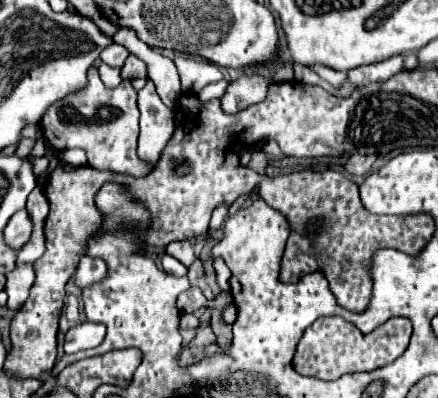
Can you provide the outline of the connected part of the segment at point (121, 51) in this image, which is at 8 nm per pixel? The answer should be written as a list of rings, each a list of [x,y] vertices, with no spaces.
[[[111,44],[111,46],[107,46],[107,48],[101,52],[99,58],[101,58],[101,62],[105,62],[105,64],[109,64],[109,66],[121,68],[127,56],[129,56],[127,48],[123,48],[123,46],[119,46],[119,44]]]

